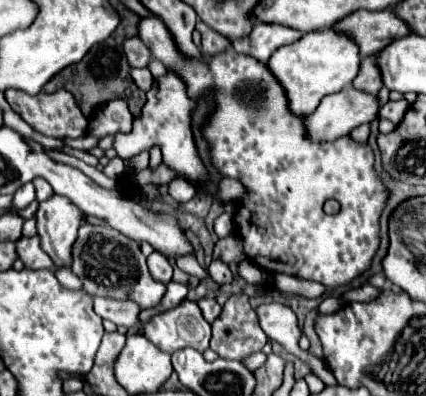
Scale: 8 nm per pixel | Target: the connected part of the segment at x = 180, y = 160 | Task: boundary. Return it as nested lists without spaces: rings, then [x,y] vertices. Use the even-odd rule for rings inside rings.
[[[168,72],[166,76],[154,80],[154,86],[146,96],[148,96],[148,102],[142,108],[142,114],[134,118],[132,130],[126,134],[122,132],[114,134],[116,156],[122,160],[130,160],[138,156],[142,150],[150,150],[150,146],[160,146],[166,166],[180,170],[180,174],[188,176],[194,182],[204,180],[206,170],[198,158],[198,150],[190,132],[190,112],[196,106],[196,102],[188,98],[186,84],[182,84],[182,78],[176,76],[174,72]]]

